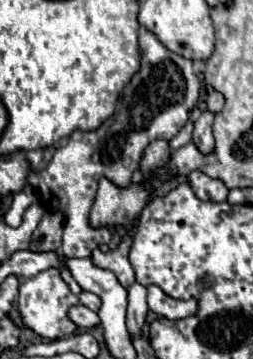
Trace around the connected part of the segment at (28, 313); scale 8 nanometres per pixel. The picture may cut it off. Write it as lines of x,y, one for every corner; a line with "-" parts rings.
51,267
41,271
37,277
31,277
27,281
23,281
19,285
19,299
17,299
17,307
19,307
19,315
23,319
23,325
29,327
33,333
37,333
39,337
47,339
47,341
57,341
63,339
67,335
73,335
79,327
69,319
69,309
73,305
85,305
93,311
99,311
99,295
91,293
91,291
81,291
79,295
73,295
71,289
67,287
67,283
61,279
59,269

